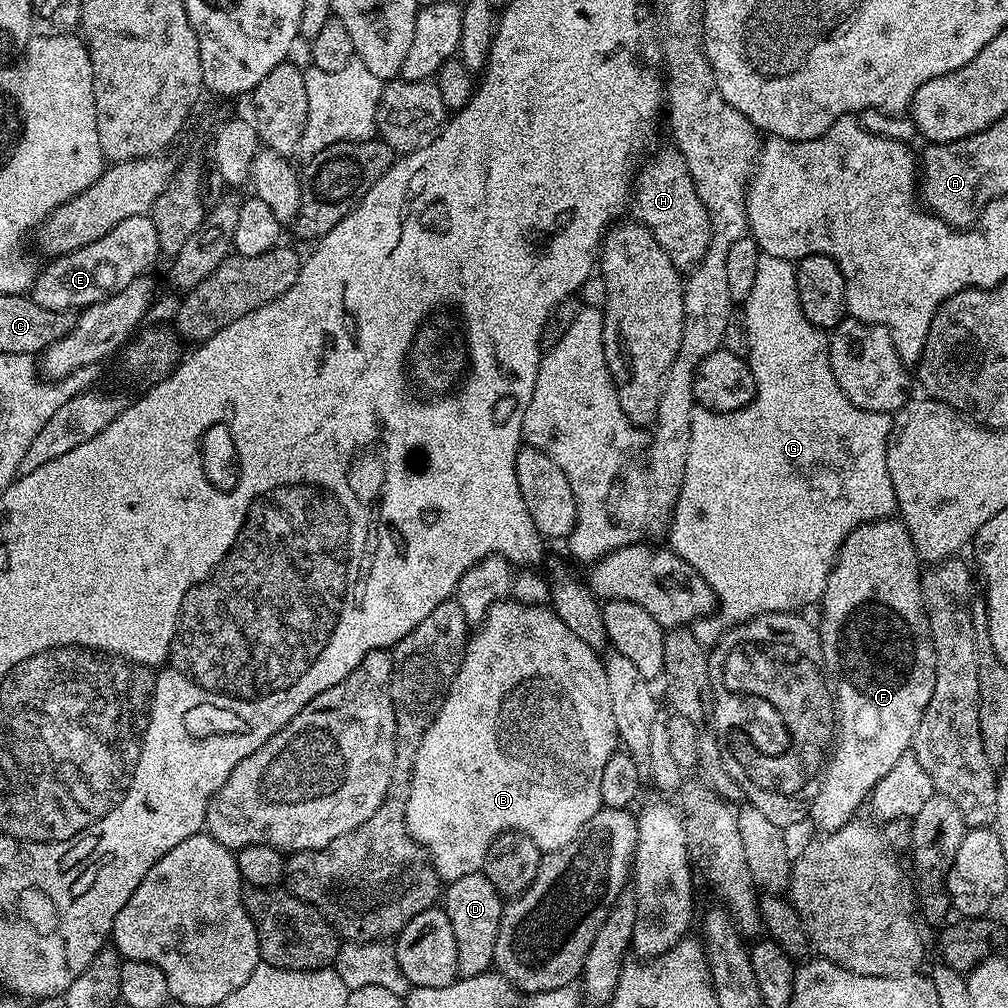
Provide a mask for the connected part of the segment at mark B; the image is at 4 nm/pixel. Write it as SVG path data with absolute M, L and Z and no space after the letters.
M513 598L499 600L484 616L478 625L480 632L471 637L470 651L465 655L464 663L460 665L460 676L476 676L476 688L468 692L472 700L476 700L476 708L448 708L441 706L432 725L422 734L422 742L418 752L414 754L414 766L410 778L410 798L406 798L406 826L408 833L413 836L417 844L428 854L441 881L451 882L458 878L466 878L466 874L481 871L484 859L490 850L490 842L498 838L503 832L521 832L530 838L540 848L541 853L553 852L566 842L574 842L578 838L578 830L598 814L602 807L600 803L600 787L602 786L602 769L606 761L618 750L618 737L614 726L614 710L610 706L610 686L606 686L606 670L604 661L598 652L582 642L581 638L556 616L548 606L520 604Z

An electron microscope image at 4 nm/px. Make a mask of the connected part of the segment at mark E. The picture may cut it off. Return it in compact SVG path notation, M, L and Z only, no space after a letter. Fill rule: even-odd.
M146 214L135 215L114 226L106 237L90 246L51 259L49 265L37 273L30 295L46 310L83 310L121 292L137 277L147 275L160 255L157 228L152 218Z

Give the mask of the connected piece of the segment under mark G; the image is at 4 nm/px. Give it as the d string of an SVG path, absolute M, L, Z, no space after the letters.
M762 254L758 258L758 275L754 277L754 290L750 290L750 298L744 301L742 309L749 335L749 354L746 359L754 374L756 396L748 403L748 407L737 412L712 412L699 406L692 411L690 454L686 458L686 474L674 517L674 528L680 531L680 536L670 541L670 547L683 560L690 562L690 566L694 566L698 574L702 574L702 578L710 585L721 603L733 602L736 606L757 606L756 610L762 614L796 612L814 603L815 600L816 603L823 601L826 582L830 578L844 539L860 524L891 517L897 511L894 486L891 485L890 473L887 470L888 441L893 417L887 412L862 410L854 406L854 402L850 402L846 394L842 394L830 370L828 336L812 325L806 314L802 314L802 306L798 302L796 264L793 261Z

